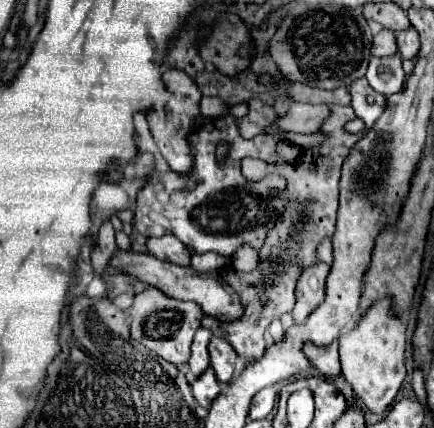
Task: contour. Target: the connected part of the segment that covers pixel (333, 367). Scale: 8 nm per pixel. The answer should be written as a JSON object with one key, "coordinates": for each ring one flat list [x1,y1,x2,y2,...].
{"coordinates":[[333,343,329,347,313,347,305,345,305,355,309,357,313,369,317,369,325,377,333,377,339,373,339,345]]}

